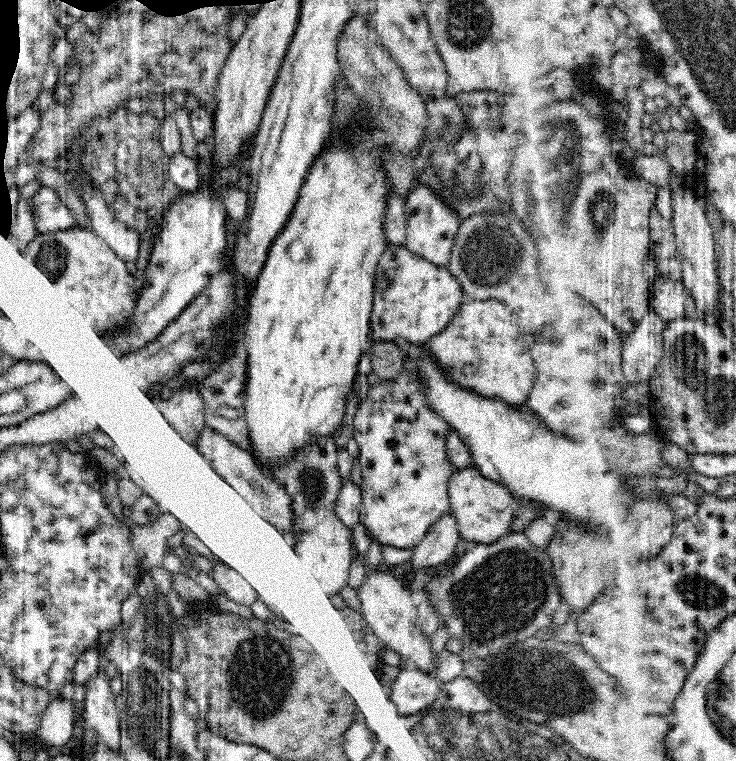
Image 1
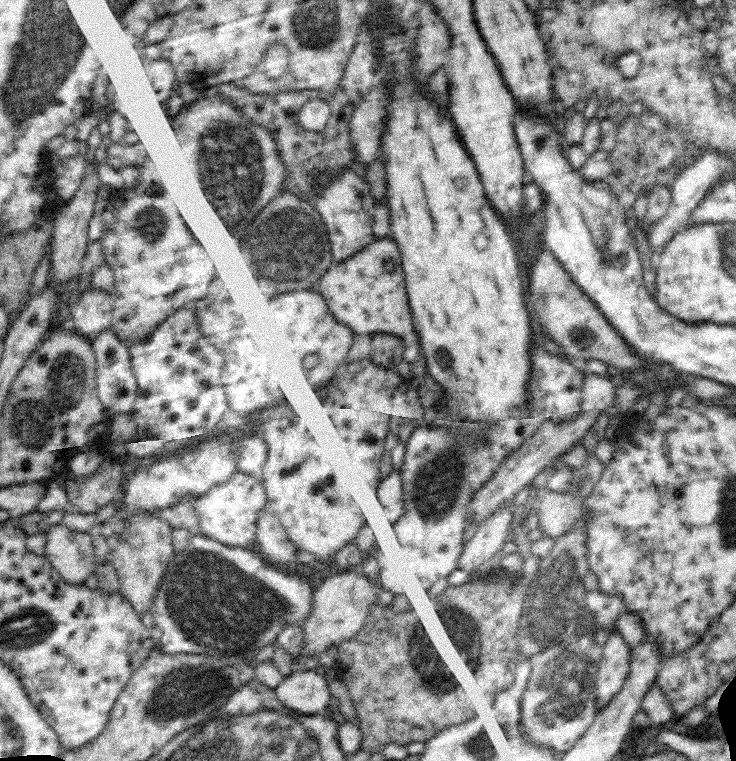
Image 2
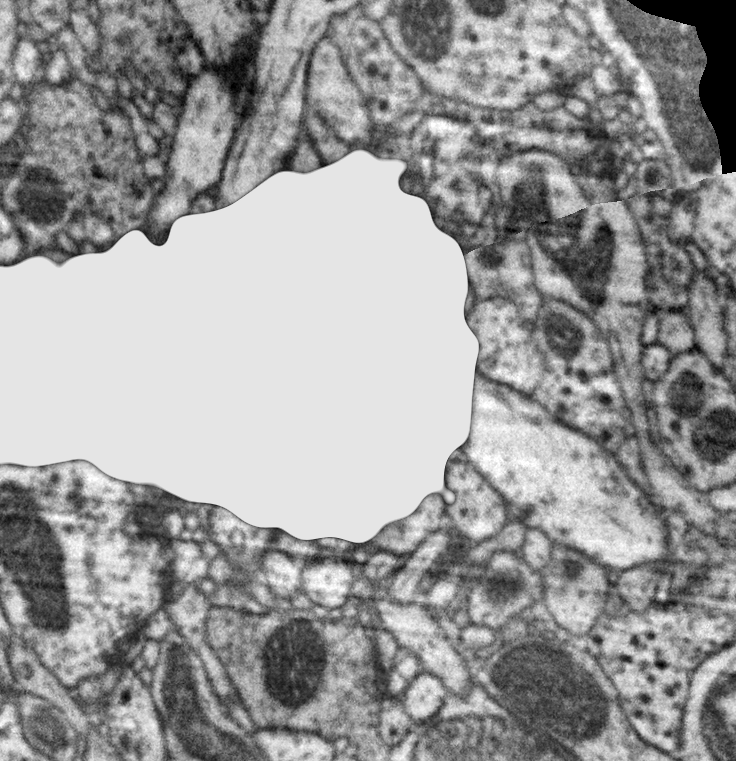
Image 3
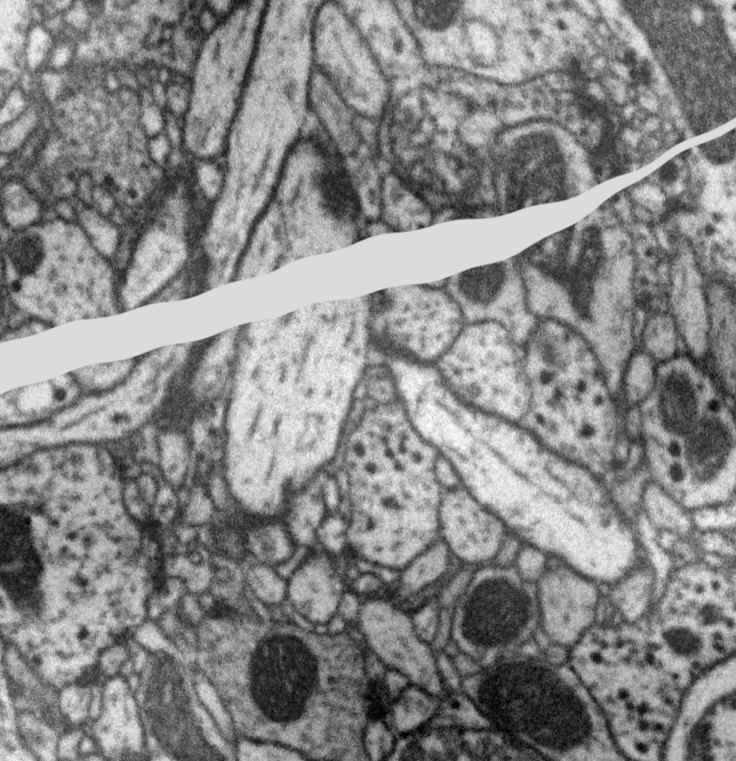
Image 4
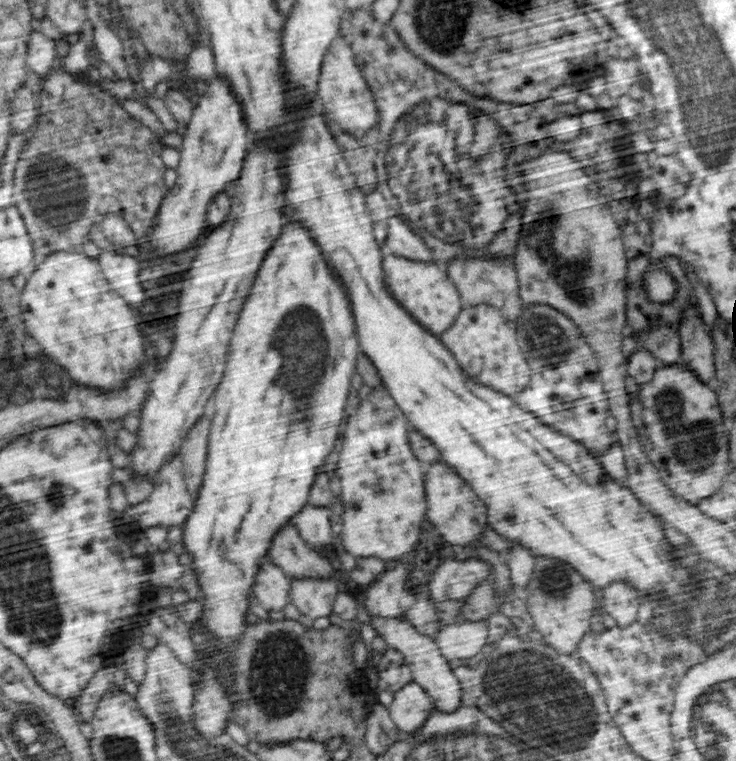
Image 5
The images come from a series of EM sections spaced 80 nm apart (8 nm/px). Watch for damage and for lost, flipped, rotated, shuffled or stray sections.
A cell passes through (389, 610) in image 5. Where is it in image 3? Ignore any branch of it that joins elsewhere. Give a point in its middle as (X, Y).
(404, 587)

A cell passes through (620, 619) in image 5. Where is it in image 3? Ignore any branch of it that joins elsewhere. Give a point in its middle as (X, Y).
(637, 586)

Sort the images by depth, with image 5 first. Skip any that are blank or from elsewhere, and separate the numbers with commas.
5, 3, 4, 1, 2

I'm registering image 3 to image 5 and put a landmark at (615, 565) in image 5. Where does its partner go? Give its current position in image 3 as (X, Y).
(631, 561)

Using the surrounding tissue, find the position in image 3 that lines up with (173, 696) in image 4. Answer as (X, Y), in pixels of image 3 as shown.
(185, 680)

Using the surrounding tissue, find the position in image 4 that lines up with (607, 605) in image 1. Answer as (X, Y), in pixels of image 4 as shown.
(590, 631)

